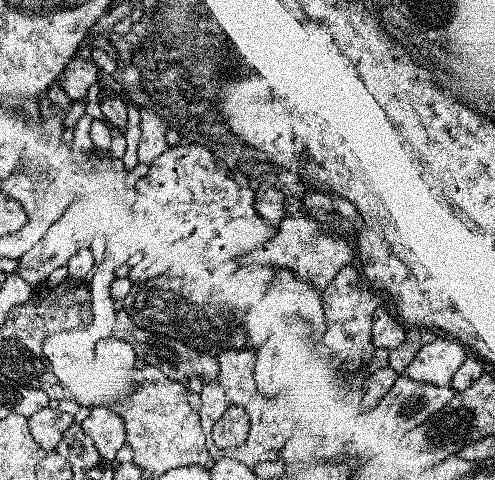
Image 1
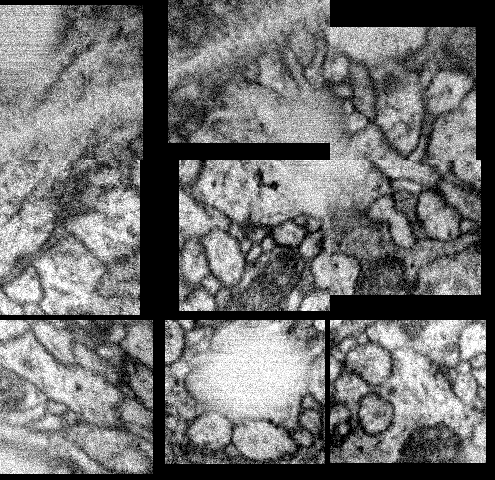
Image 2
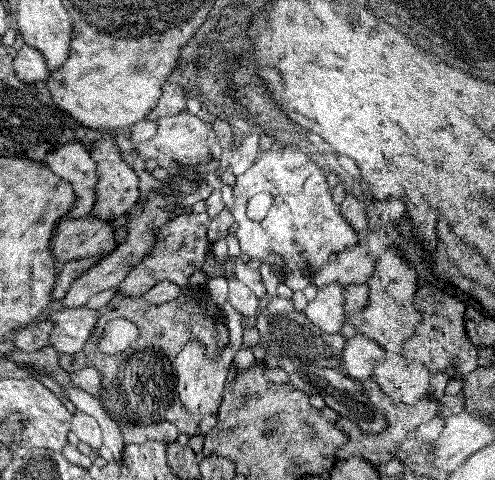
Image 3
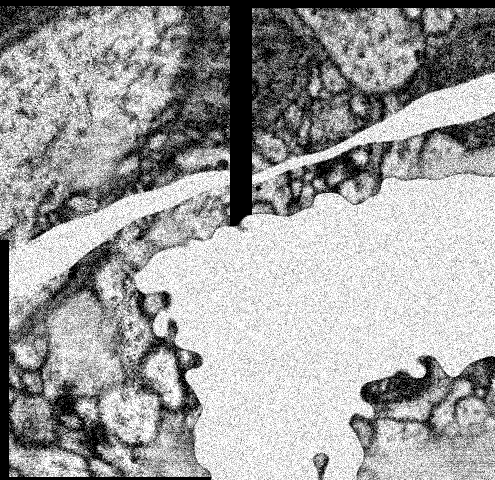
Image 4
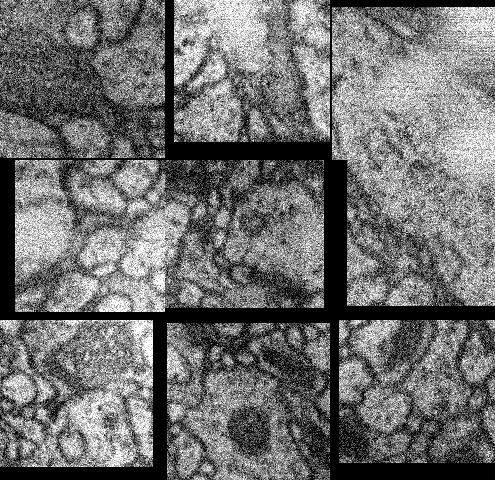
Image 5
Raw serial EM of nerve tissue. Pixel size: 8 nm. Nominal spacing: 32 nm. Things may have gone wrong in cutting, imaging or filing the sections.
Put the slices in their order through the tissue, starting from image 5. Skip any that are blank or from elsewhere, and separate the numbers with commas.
5, 3, 4, 2, 1

